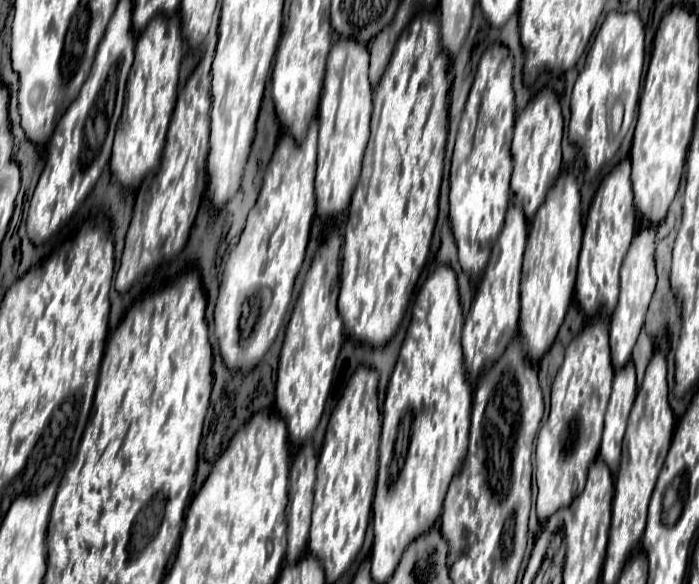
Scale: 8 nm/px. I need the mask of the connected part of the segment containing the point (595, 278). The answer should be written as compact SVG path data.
M623 159L619 165L615 165L609 175L605 175L605 179L599 183L597 193L587 211L574 291L575 300L587 317L593 317L599 307L605 307L605 315L609 317L617 305L619 267L635 235L637 221L629 173L629 159Z

